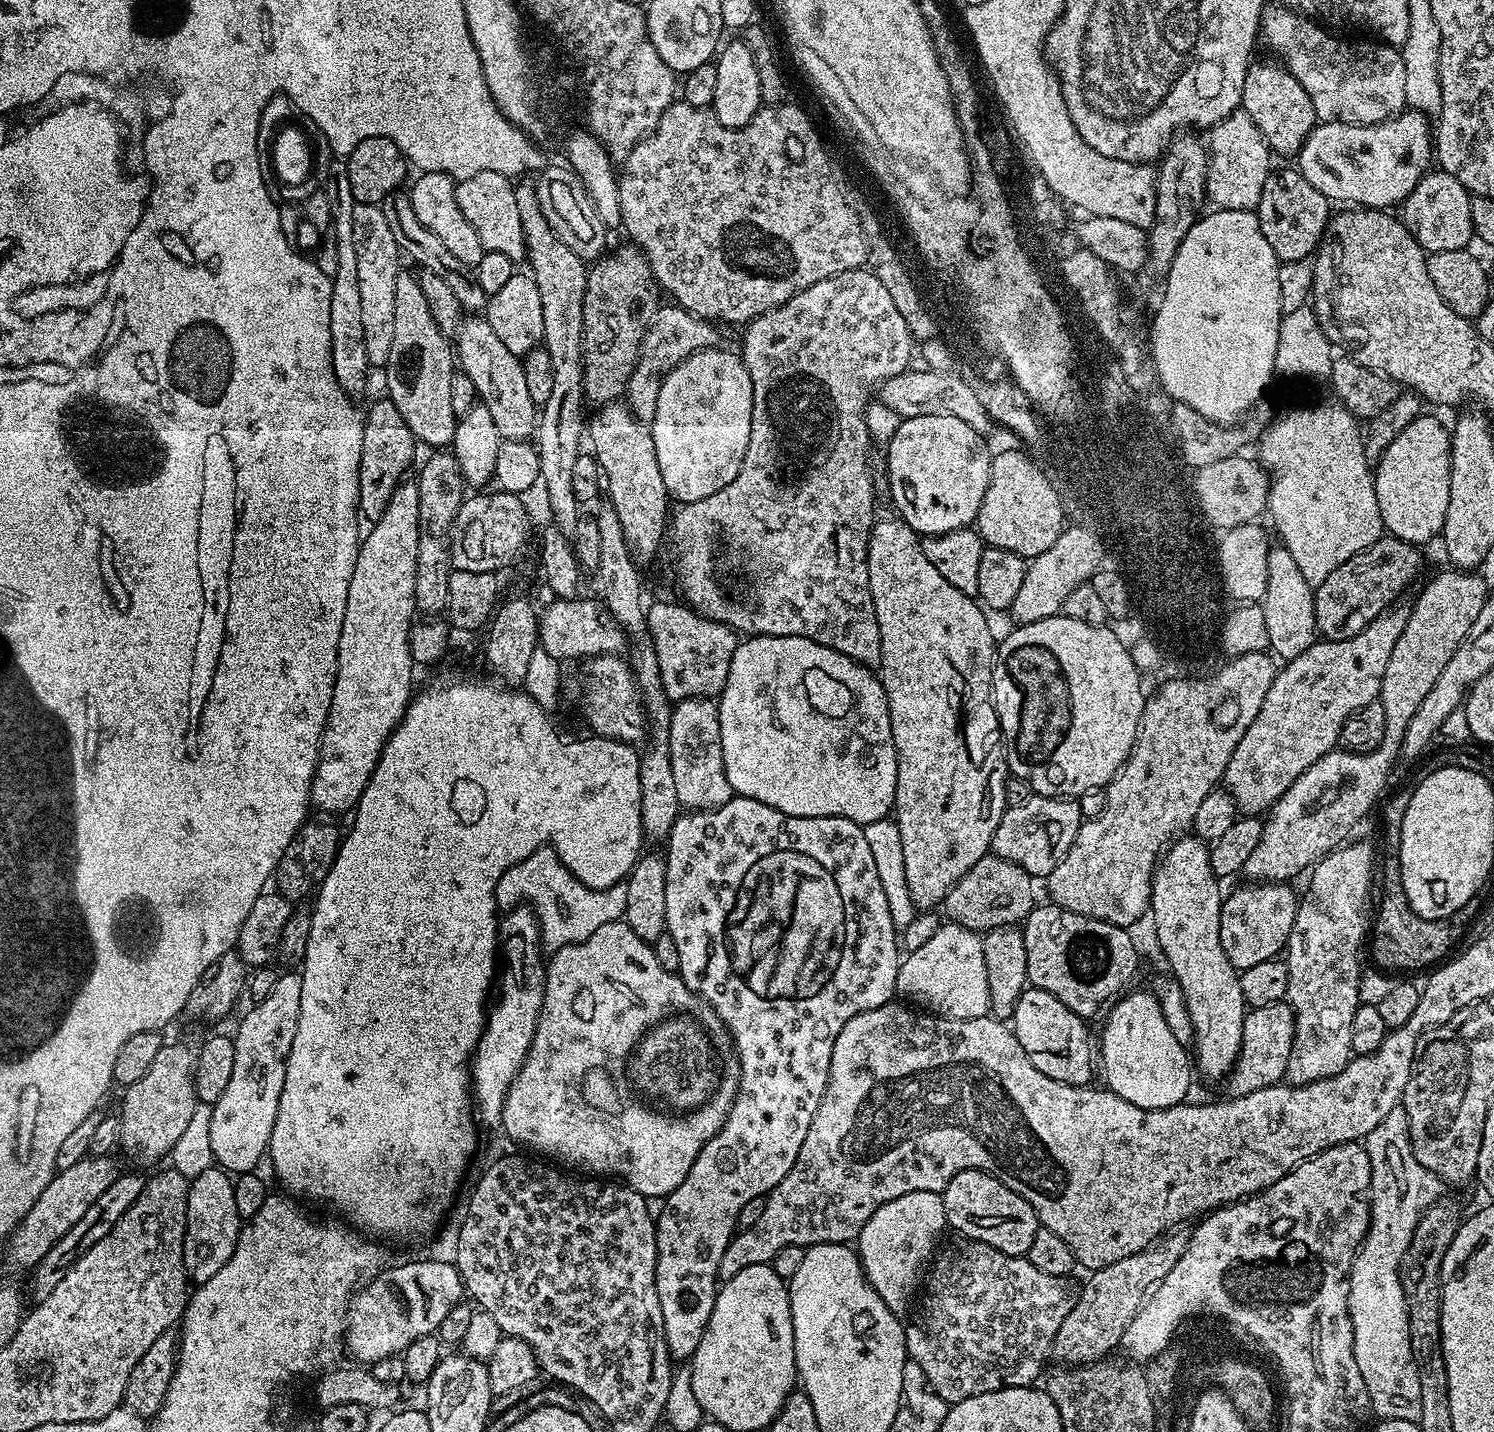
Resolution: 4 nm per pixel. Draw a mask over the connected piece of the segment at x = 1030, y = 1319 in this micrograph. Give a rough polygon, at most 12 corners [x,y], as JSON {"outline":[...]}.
{"outline":[[956,1238],[906,1316],[950,1406],[1035,1385],[1081,1281]]}

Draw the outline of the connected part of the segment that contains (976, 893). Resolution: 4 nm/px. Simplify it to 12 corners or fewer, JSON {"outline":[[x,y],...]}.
{"outline":[[989,854],[944,895],[951,923],[983,934],[1032,912],[1033,876]]}

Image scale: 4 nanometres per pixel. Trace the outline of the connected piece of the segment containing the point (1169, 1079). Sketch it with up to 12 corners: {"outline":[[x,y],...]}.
{"outline":[[1151,991],[1121,995],[1098,1040],[1109,1092],[1189,1099],[1194,1064]]}

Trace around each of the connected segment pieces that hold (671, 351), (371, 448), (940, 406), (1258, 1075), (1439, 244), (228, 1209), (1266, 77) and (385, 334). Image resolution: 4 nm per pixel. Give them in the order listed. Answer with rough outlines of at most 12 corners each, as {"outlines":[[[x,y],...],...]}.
{"outlines":[[[661,306],[630,374],[626,403],[652,425],[666,373],[715,348],[715,323]],[[392,400],[366,408],[358,512],[382,518],[418,441]],[[909,370],[885,380],[879,403],[900,418],[962,418],[993,454],[1016,435],[988,416],[961,376]],[[1287,1001],[1249,1009],[1224,1082],[1245,1096],[1285,1077],[1296,1020]],[[1429,170],[1402,219],[1431,254],[1473,243],[1472,196]],[[231,1175],[191,1179],[183,1266],[205,1284],[234,1254],[242,1221]],[[1249,63],[1240,108],[1277,157],[1299,157],[1317,126],[1302,82]],[[357,204],[353,242],[366,358],[394,342],[402,253],[379,204]]]}

